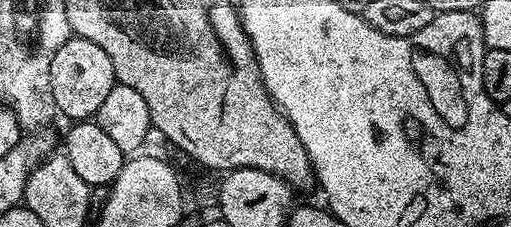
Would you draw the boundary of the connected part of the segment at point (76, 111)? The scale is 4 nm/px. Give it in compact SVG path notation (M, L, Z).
M71 35L60 50L56 50L50 59L50 81L52 82L52 98L54 107L59 113L67 116L67 121L77 122L97 117L100 105L112 86L116 83L112 70L112 58L96 46L96 42L88 42L88 38Z

